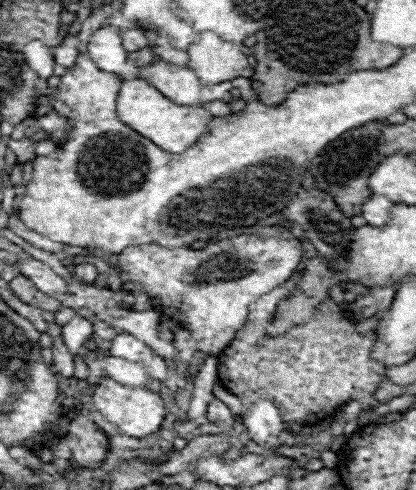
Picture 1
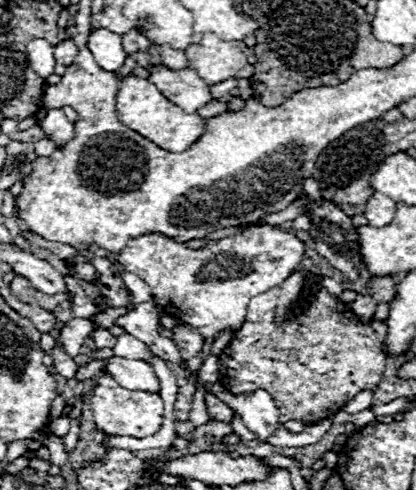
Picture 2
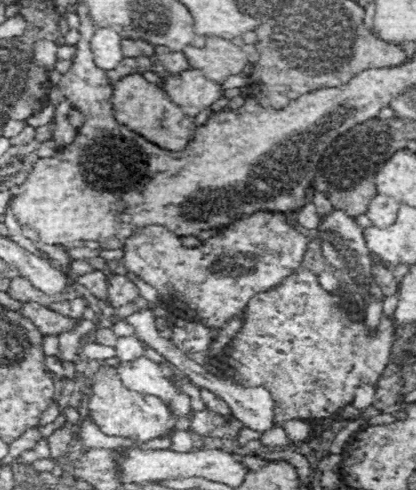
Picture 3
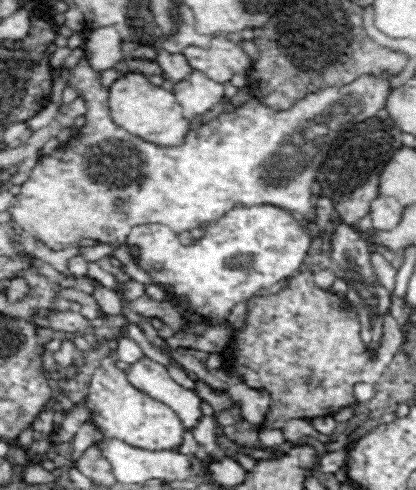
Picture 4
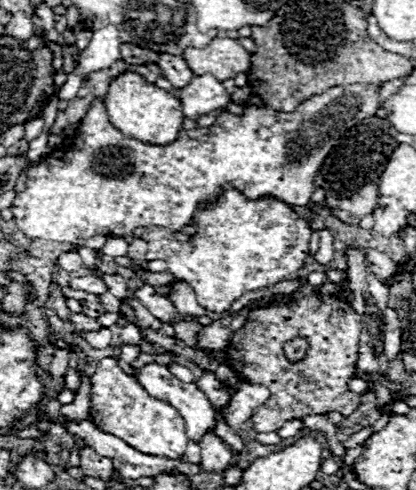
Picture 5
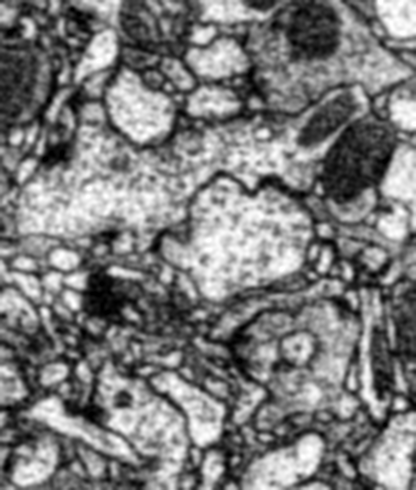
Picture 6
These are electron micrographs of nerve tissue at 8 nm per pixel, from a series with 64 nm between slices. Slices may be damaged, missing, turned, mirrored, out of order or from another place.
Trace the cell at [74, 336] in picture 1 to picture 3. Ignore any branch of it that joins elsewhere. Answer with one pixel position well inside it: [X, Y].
[70, 342]

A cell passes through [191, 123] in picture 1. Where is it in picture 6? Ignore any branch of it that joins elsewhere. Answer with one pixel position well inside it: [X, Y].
[147, 116]

